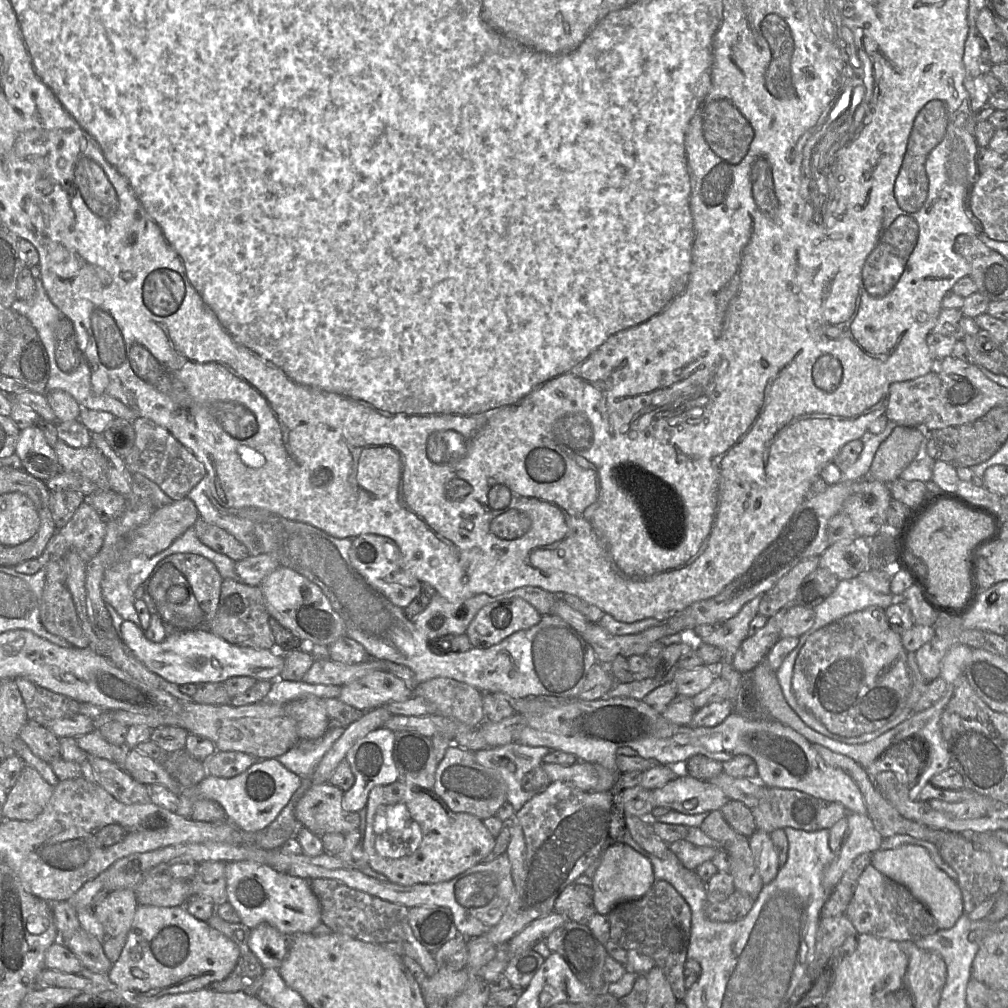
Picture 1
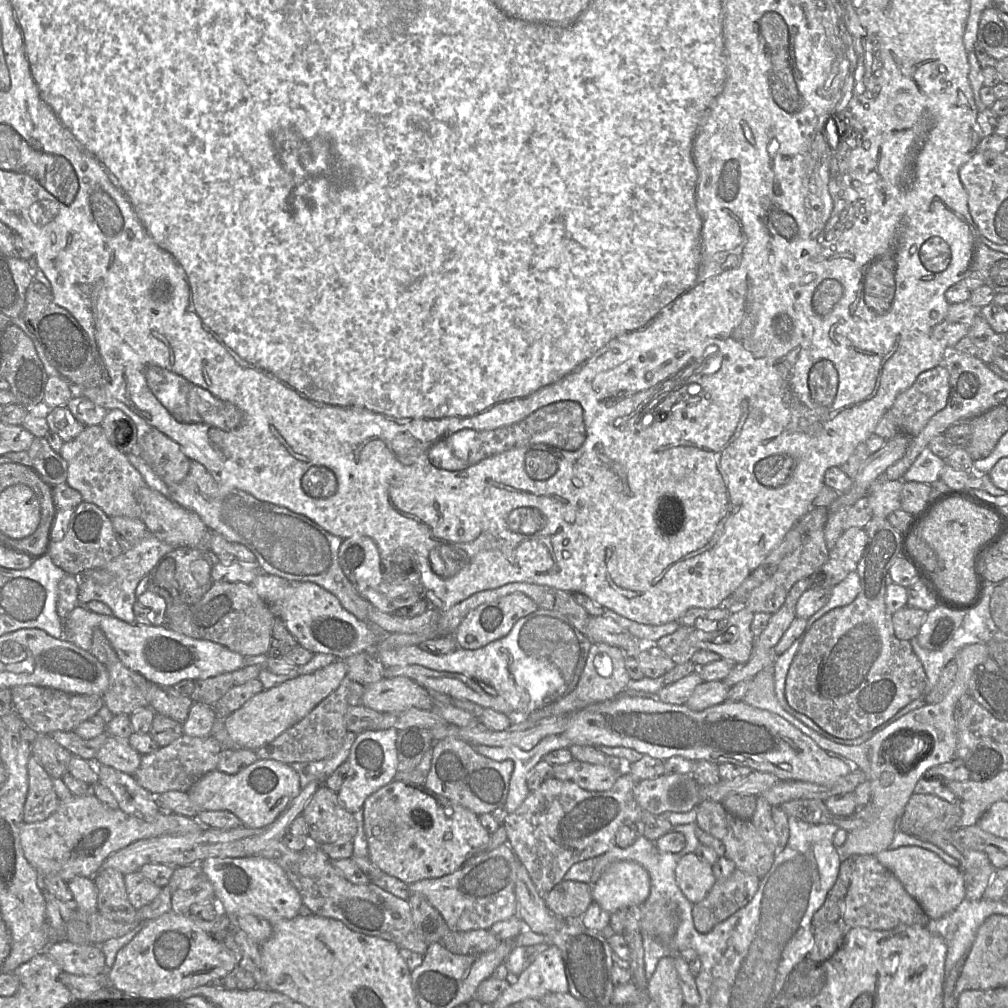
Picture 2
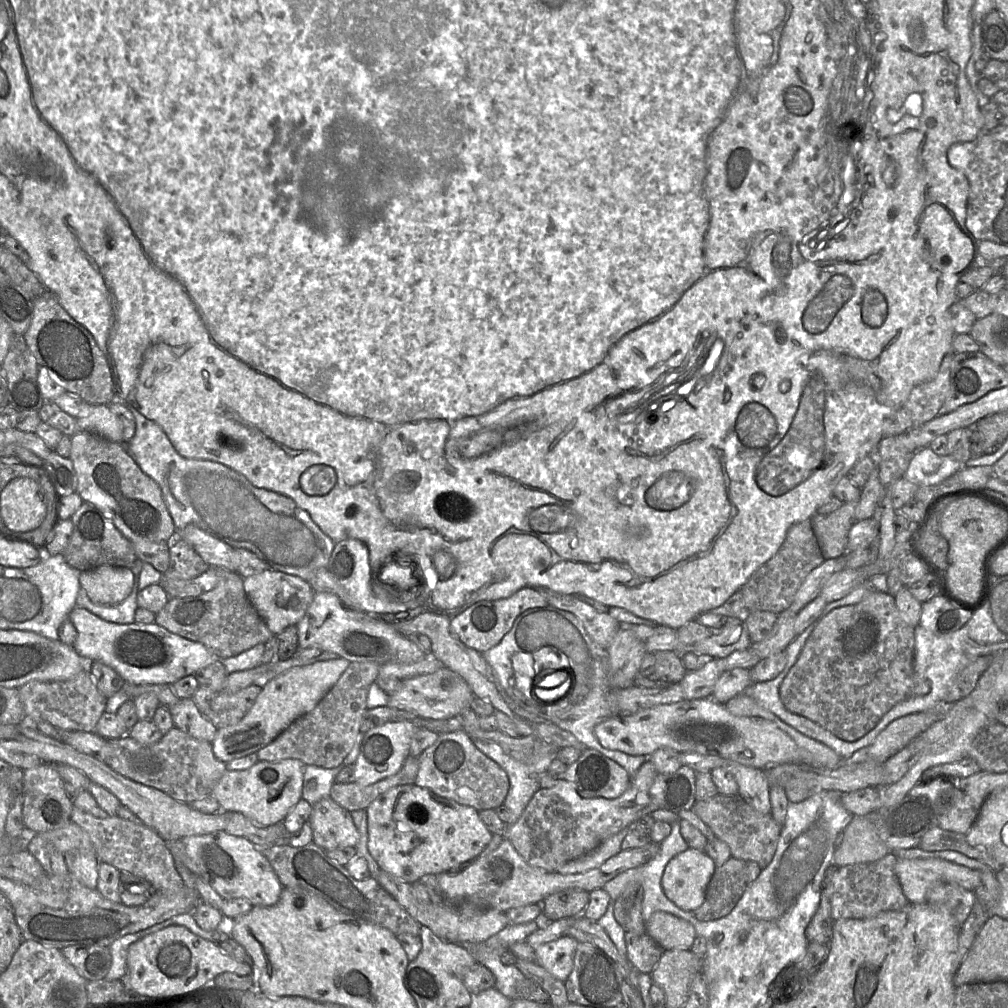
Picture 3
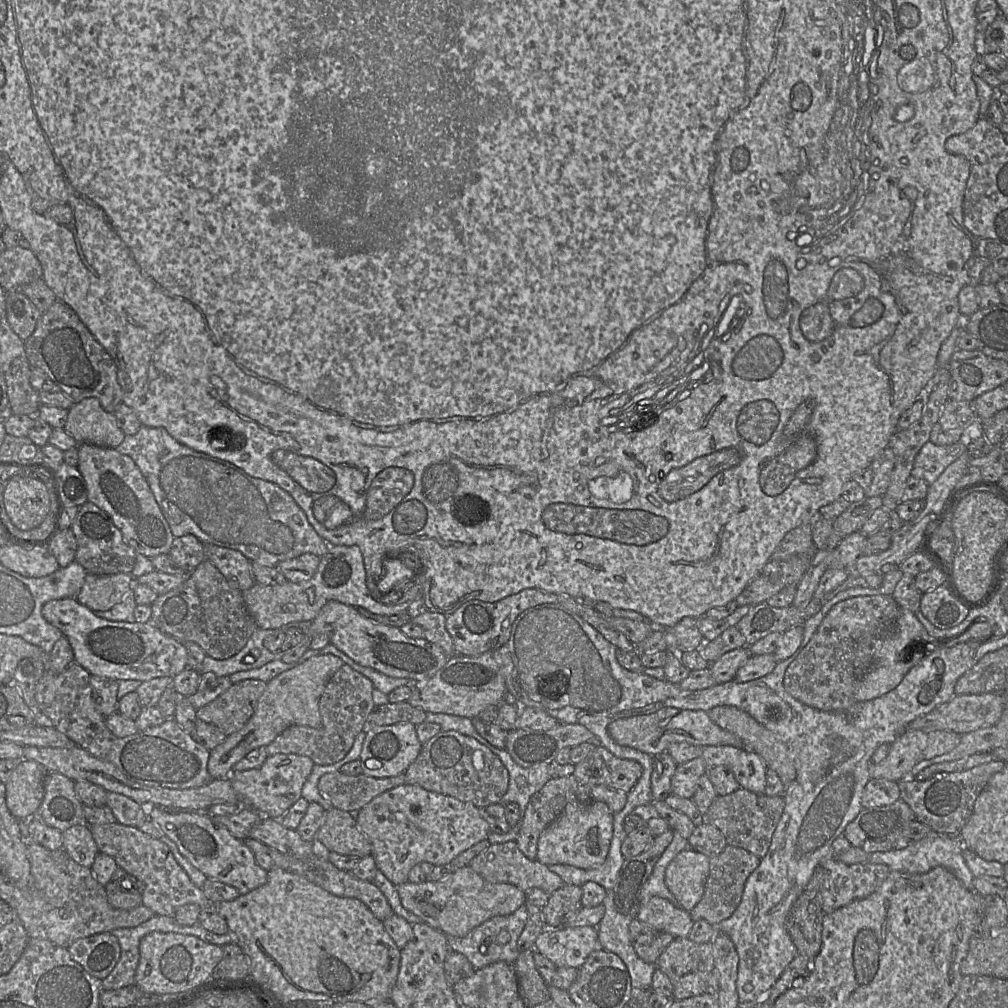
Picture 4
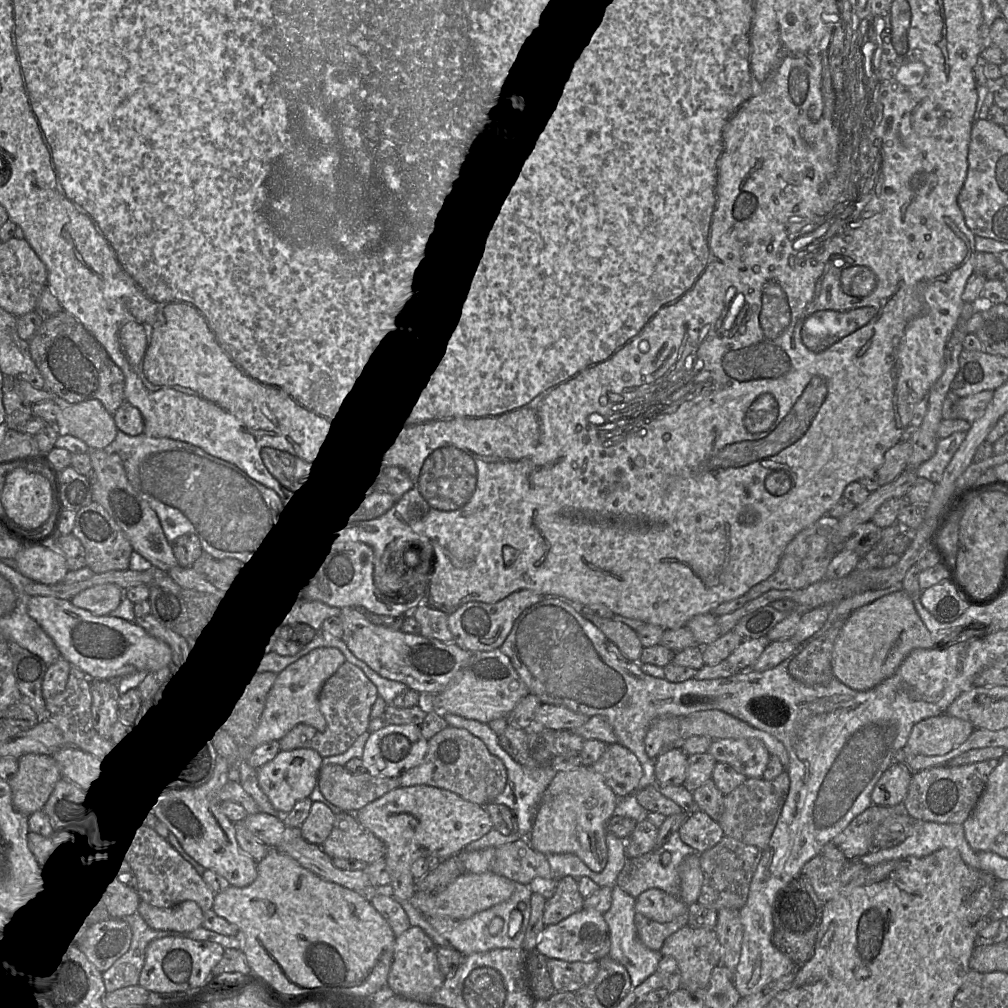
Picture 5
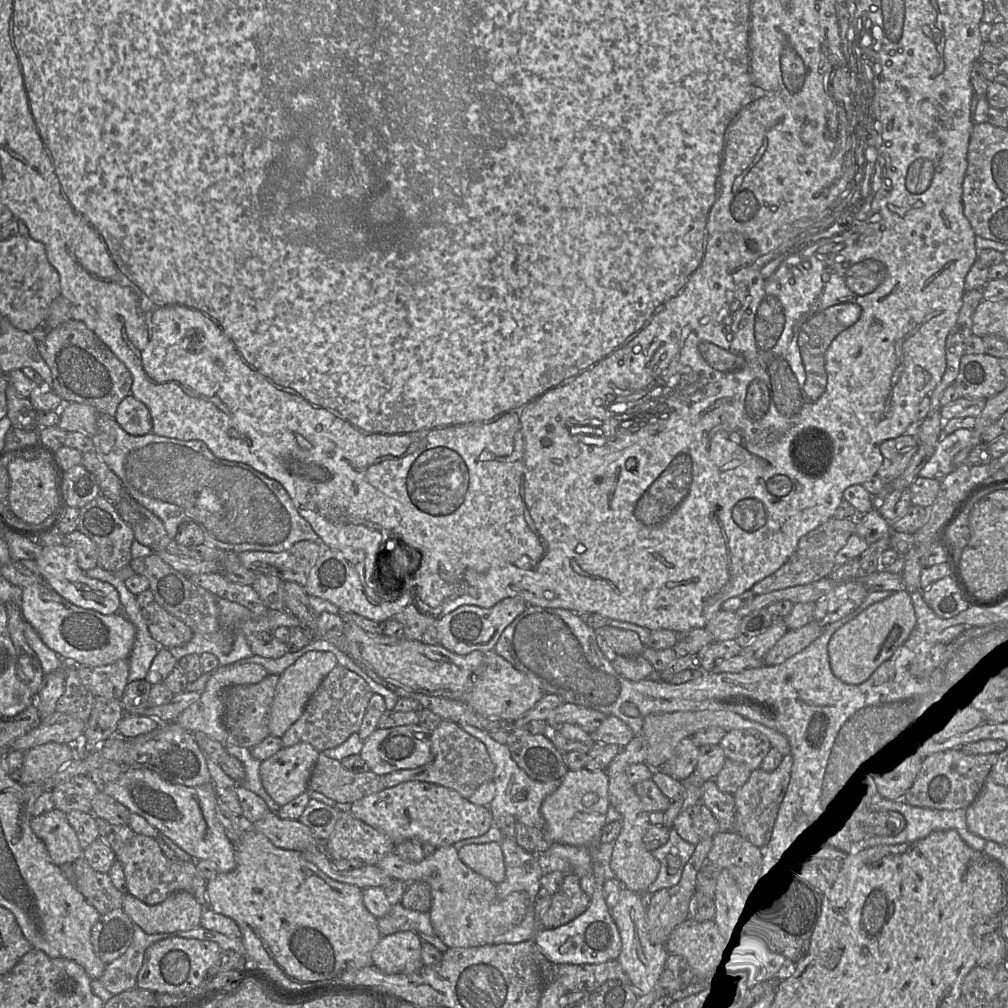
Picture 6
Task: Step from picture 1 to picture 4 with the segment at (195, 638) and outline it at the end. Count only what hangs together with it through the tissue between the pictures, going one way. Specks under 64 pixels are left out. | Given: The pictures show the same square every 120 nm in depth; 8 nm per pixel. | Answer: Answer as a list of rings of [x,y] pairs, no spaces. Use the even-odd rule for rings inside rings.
[[[76,598],[50,600],[42,607],[42,616],[50,624],[62,631],[72,647],[74,661],[91,675],[109,679],[138,680],[145,682],[159,677],[174,678],[187,668],[187,649],[174,637],[164,633],[152,621],[146,623],[111,621],[97,616],[91,609],[81,604]]]

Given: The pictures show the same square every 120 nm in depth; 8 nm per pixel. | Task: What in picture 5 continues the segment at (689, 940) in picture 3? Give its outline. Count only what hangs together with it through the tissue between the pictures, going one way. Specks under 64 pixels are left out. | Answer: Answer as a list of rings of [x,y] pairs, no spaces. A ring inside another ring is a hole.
[[[648,889],[635,899],[635,912],[650,920],[667,923],[687,913],[687,905],[677,896],[660,889]]]

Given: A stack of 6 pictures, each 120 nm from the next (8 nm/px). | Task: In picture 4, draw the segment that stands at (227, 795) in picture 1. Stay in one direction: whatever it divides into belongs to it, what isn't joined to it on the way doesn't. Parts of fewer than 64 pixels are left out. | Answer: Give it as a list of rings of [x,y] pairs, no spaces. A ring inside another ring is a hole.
[[[275,754],[267,759],[257,768],[235,772],[229,776],[232,787],[241,800],[241,806],[247,804],[251,809],[257,811],[264,817],[280,820],[290,807],[302,796],[302,788],[309,777],[315,763],[307,756],[296,754]]]

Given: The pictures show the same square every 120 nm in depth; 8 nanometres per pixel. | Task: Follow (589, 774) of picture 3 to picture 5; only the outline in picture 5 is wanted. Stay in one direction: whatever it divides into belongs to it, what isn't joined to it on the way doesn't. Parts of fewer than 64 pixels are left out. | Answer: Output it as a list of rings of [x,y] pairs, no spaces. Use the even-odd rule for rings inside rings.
[[[617,743],[607,745],[590,768],[602,778],[619,800],[635,793],[642,777],[638,759]]]

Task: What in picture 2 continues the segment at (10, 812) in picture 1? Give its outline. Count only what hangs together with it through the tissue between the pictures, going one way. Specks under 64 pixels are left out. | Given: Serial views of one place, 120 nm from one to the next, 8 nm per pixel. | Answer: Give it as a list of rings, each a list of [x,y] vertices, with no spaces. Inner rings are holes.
[[[34,755],[27,762],[28,791],[24,804],[23,821],[39,822],[47,819],[59,805],[52,777]]]

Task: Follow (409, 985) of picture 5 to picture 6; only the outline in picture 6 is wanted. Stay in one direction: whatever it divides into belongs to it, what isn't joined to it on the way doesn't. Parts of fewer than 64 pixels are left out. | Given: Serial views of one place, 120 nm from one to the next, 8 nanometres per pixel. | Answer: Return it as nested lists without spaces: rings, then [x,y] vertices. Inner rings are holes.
[[[400,931],[382,936],[372,951],[373,965],[387,974],[411,974],[424,966],[422,940],[414,931]]]

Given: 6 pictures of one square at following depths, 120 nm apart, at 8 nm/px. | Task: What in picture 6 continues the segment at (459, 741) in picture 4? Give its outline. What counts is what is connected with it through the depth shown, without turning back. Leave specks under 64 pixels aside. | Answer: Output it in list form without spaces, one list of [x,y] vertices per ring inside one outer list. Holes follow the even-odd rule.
[[[442,720],[431,732],[431,753],[429,761],[415,769],[397,770],[383,776],[385,788],[394,787],[408,781],[428,782],[457,791],[468,799],[475,790],[486,782],[493,781],[495,766],[485,745],[465,732],[455,722]]]

